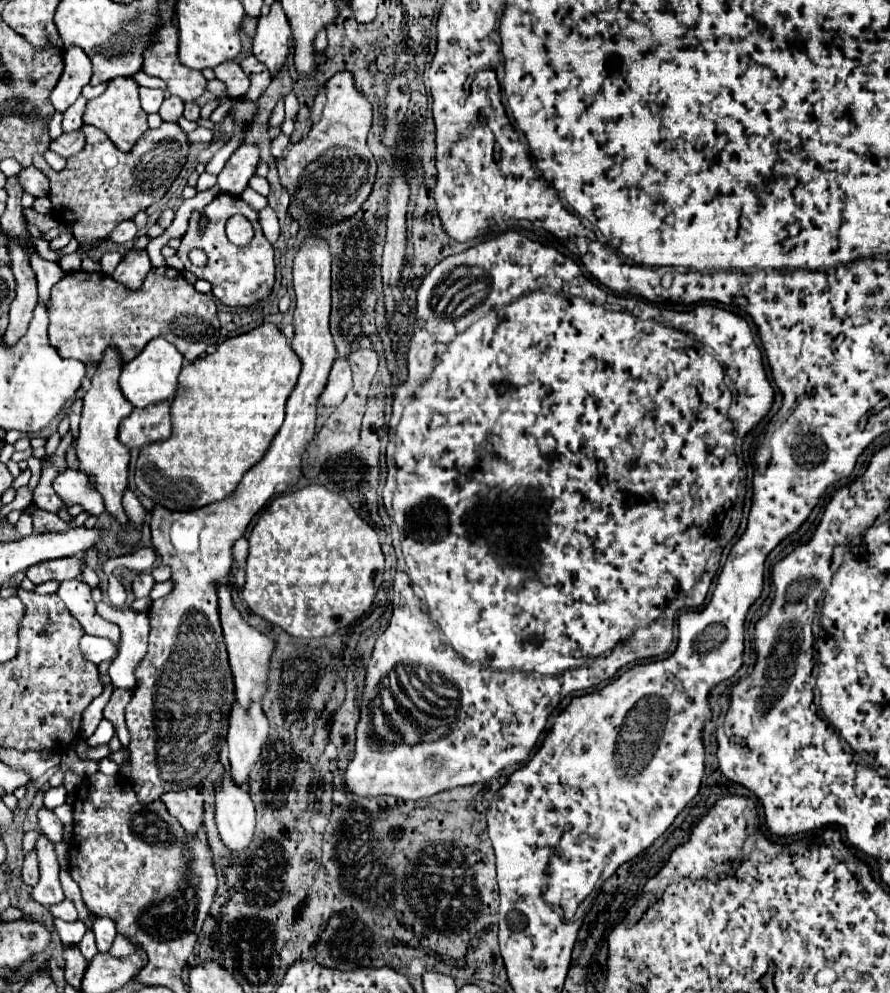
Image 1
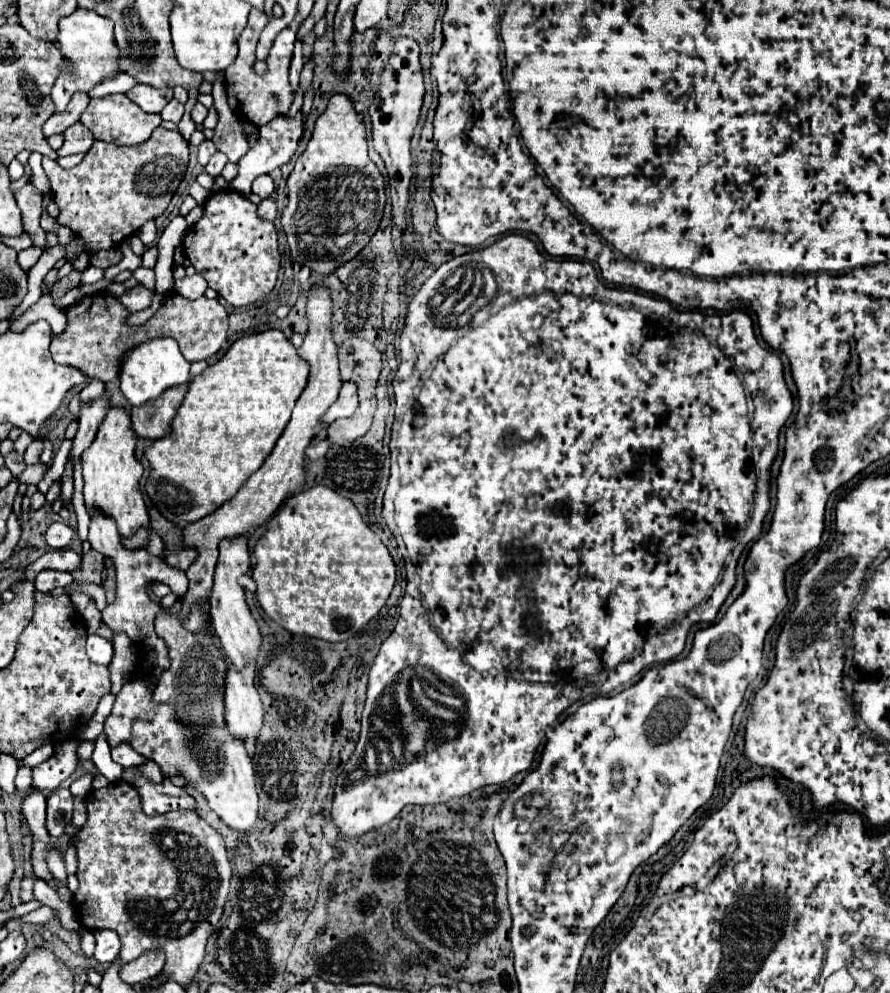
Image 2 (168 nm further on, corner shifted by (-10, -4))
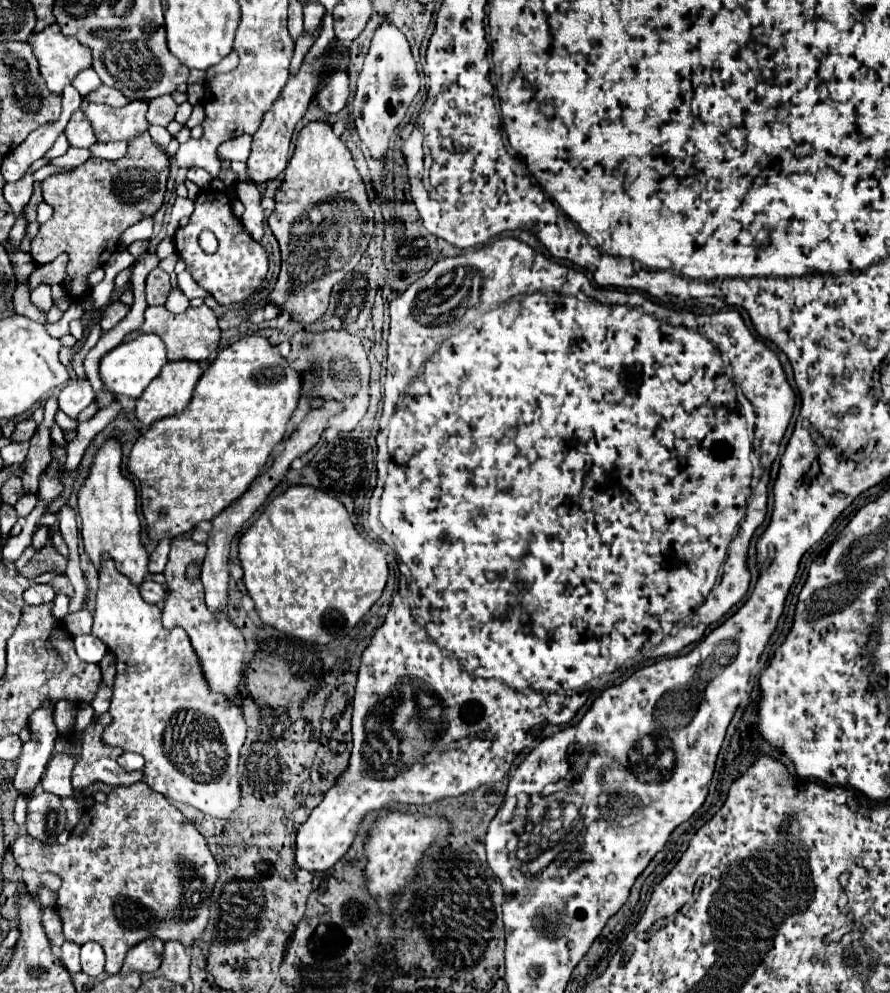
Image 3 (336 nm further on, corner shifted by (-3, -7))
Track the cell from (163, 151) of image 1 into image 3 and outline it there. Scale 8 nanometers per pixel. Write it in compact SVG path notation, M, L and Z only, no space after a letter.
M148 132L140 134L128 144L128 152L120 160L90 158L82 166L48 176L42 182L44 202L54 208L54 216L40 226L38 236L32 240L32 258L36 264L46 264L58 254L70 254L68 276L62 282L68 296L82 300L88 294L86 276L104 266L118 248L120 234L140 222L154 216L166 192L166 180L170 174L168 154L150 138Z

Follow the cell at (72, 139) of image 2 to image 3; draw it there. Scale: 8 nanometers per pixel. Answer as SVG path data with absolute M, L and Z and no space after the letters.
M76 110L64 130L68 142L72 148L88 148L90 144L94 144L94 134L92 134L92 126L88 126L82 110Z

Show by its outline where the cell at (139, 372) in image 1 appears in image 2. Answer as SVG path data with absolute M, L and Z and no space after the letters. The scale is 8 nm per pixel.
M159 337L147 343L139 343L131 349L131 353L127 351L127 355L123 355L123 367L119 367L119 371L121 391L131 405L141 405L145 401L157 399L165 389L187 383L191 379L189 361L181 355L177 341L171 337Z

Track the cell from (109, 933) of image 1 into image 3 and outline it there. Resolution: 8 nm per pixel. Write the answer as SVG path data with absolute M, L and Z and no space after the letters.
M86 942L82 946L80 962L82 962L82 972L86 972L88 976L100 976L104 972L104 950L102 950L102 946L96 942Z

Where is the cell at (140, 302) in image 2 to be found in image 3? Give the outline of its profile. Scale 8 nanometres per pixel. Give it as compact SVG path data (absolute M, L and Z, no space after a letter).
M116 300L116 302L112 302L112 304L108 304L106 308L104 308L104 312L102 312L102 320L100 320L100 326L102 326L102 330L106 332L106 330L110 330L110 328L114 328L126 314L130 312L130 306L126 306L126 304L122 304L120 300Z

